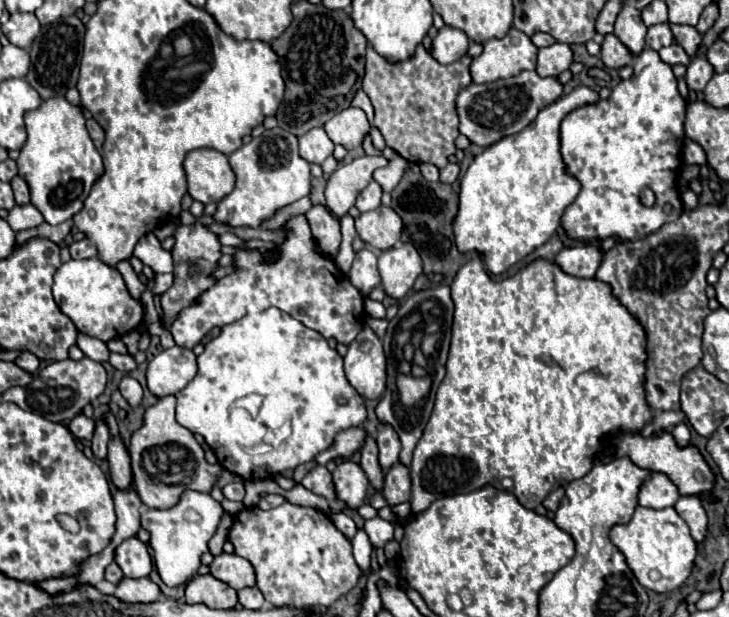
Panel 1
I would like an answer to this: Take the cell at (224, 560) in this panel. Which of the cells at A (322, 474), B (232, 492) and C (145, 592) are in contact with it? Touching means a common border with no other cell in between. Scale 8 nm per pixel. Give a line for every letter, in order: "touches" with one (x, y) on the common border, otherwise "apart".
A: apart
B: apart
C: apart

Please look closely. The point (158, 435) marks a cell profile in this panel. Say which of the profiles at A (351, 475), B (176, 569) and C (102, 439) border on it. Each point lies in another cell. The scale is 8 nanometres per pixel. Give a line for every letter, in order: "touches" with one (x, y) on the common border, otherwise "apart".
A: apart
B: touches (179, 499)
C: apart

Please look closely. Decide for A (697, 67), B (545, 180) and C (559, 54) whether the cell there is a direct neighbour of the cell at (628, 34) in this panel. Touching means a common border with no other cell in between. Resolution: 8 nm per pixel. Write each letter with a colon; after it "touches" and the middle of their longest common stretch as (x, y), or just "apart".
A: apart
B: apart
C: apart

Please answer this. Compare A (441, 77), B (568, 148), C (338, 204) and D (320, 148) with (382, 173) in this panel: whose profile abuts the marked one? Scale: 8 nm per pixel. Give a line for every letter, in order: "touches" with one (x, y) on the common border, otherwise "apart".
A: touches (398, 154)
B: apart
C: touches (381, 166)
D: apart

